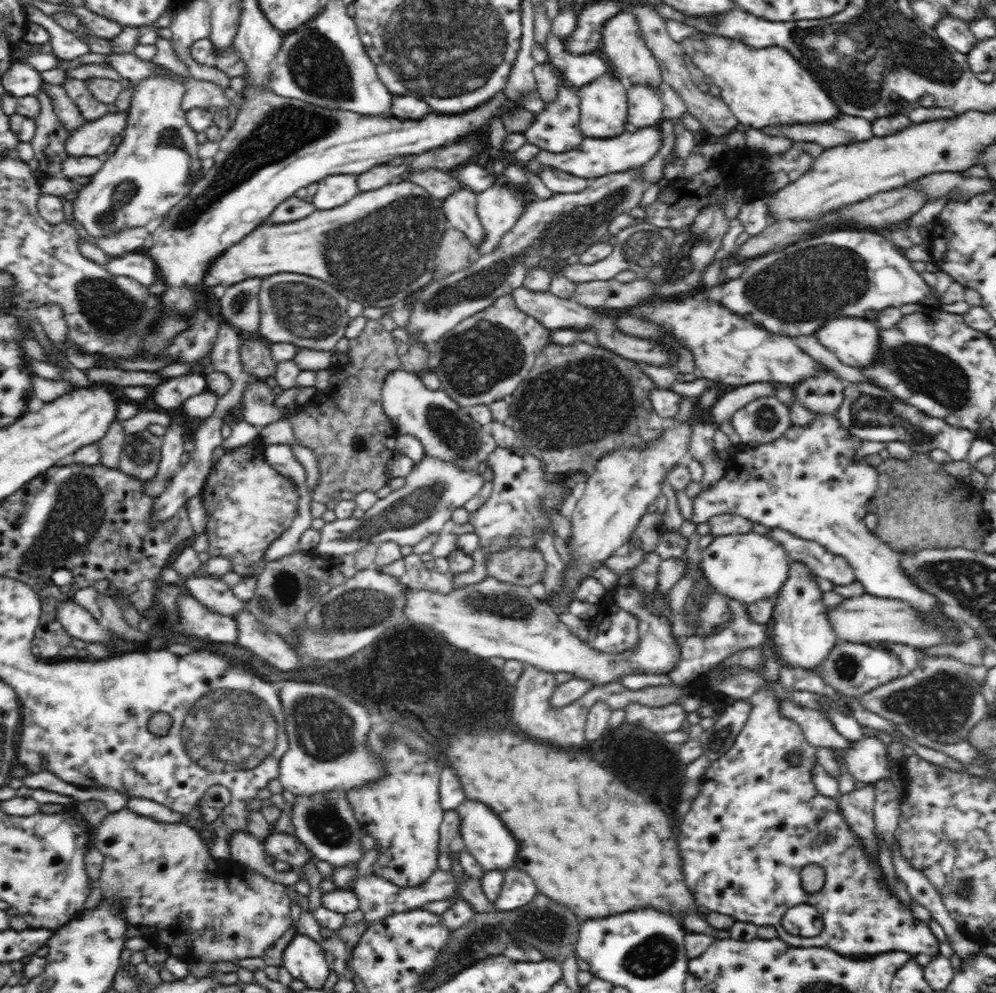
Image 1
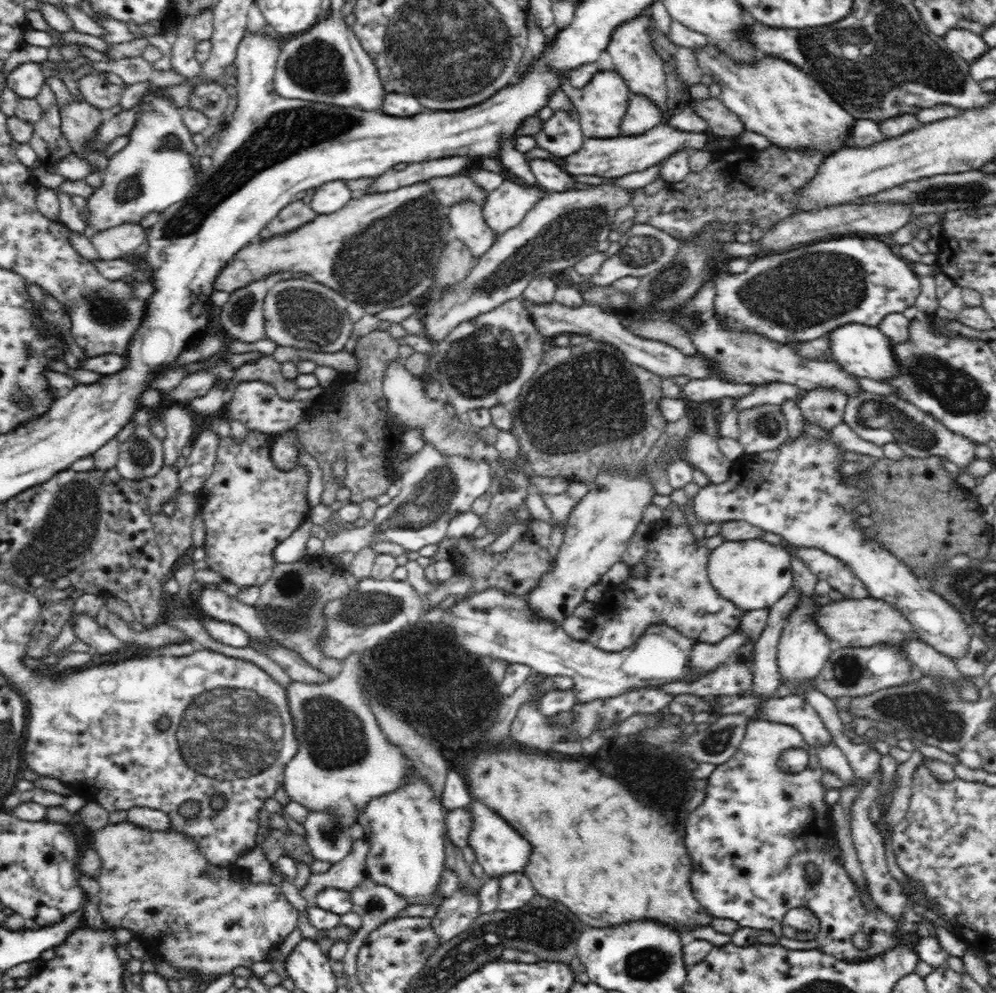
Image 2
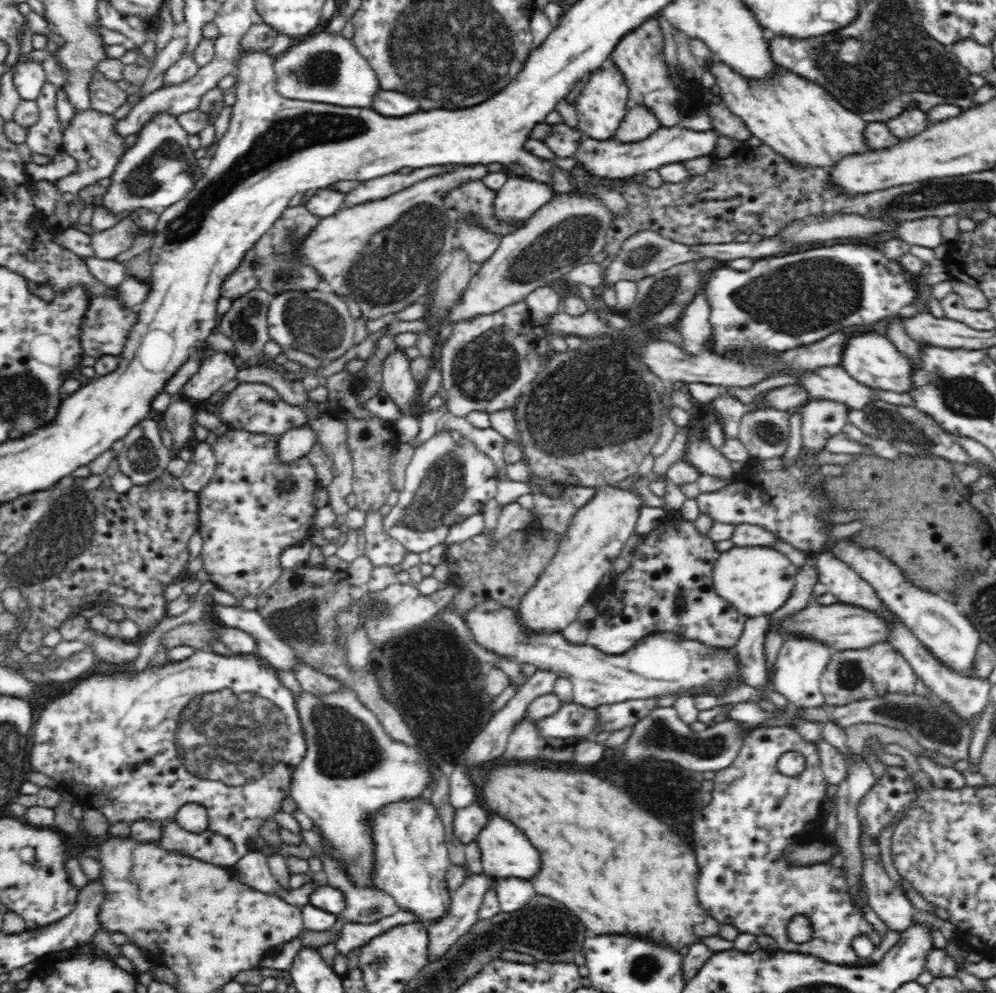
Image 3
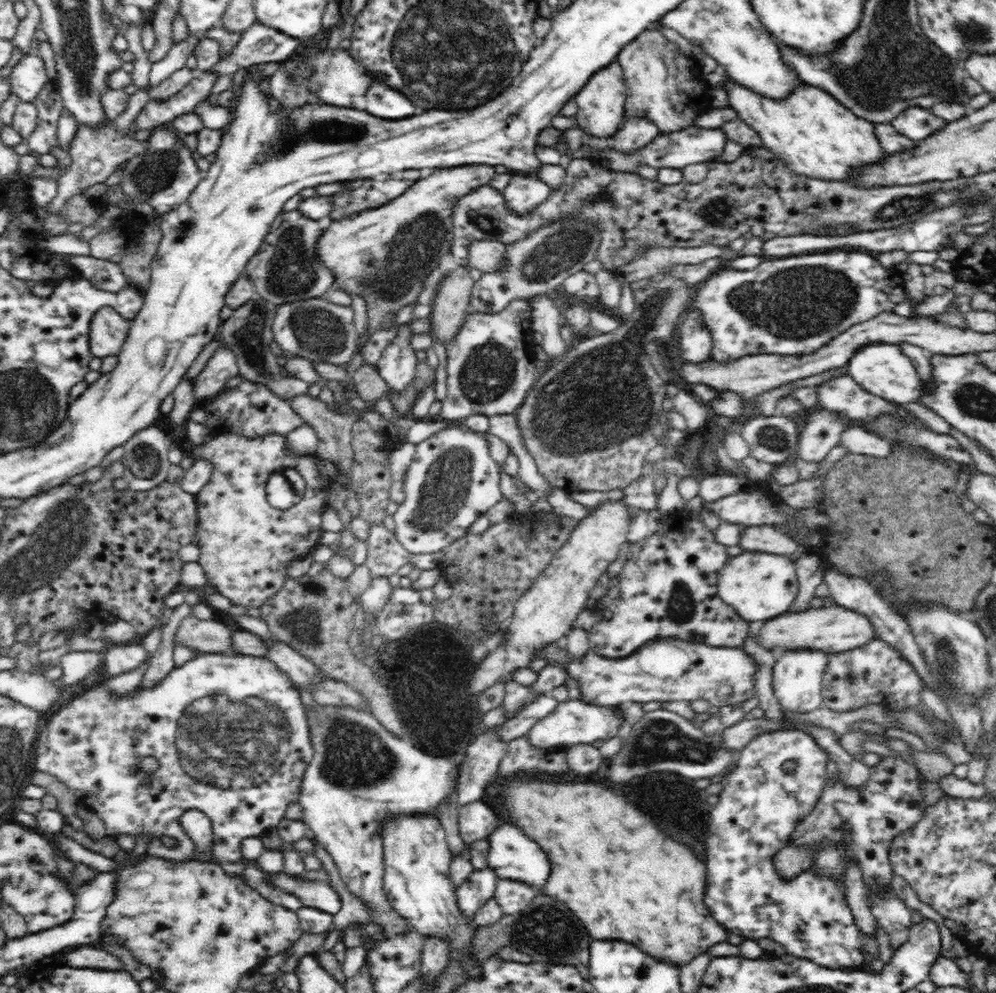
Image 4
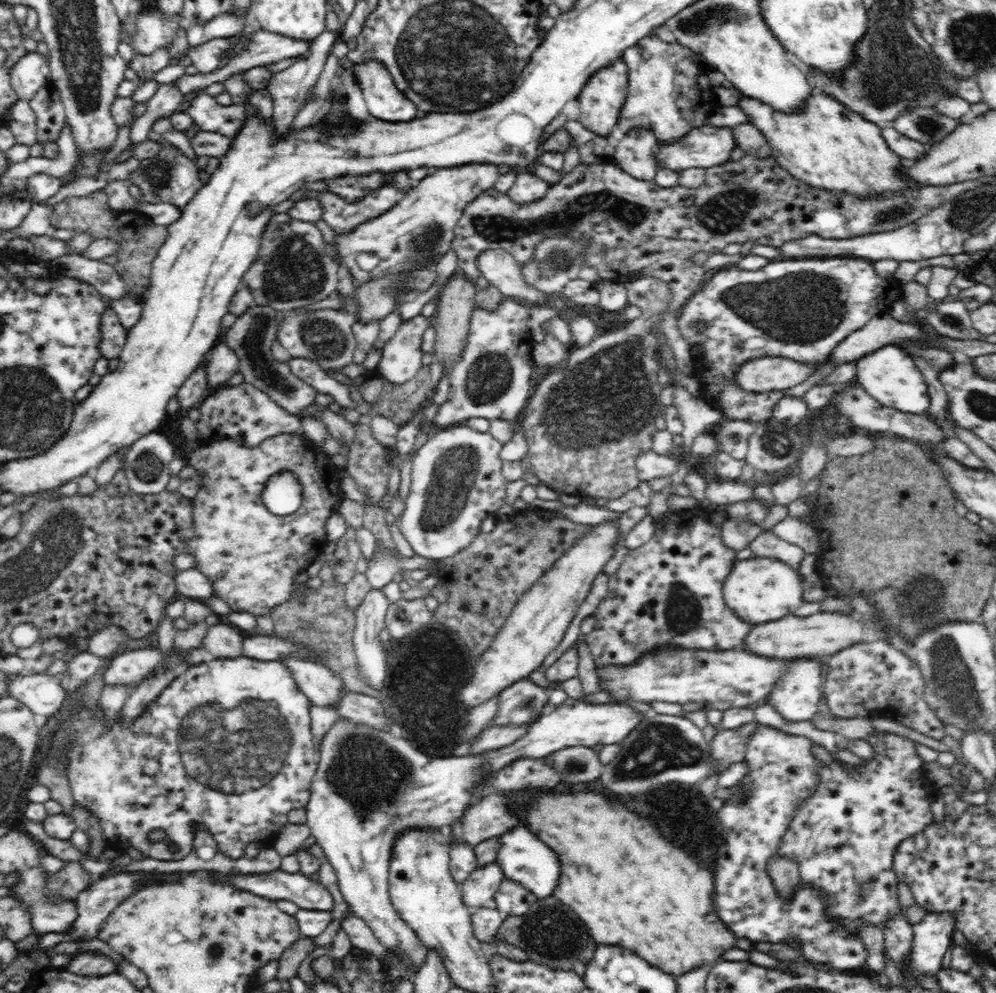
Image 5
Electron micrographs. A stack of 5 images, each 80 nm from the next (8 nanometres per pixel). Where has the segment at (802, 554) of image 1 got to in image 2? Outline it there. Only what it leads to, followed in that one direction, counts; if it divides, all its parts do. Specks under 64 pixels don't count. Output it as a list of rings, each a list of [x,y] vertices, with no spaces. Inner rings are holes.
[[[794,547],[795,554],[814,573],[818,580],[826,580],[831,588],[838,590],[844,599],[866,599],[871,597],[866,585],[844,561],[819,548]]]

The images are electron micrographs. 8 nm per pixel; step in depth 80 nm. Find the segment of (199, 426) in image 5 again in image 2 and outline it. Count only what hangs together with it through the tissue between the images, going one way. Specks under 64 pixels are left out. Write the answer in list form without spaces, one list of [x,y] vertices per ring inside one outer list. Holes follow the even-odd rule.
[[[242,381],[233,388],[230,402],[226,406],[226,416],[230,420],[242,422],[251,431],[274,435],[274,432],[293,430],[294,426],[302,422],[302,418],[306,416],[308,406],[304,401],[287,401],[280,398],[277,390],[266,382]]]

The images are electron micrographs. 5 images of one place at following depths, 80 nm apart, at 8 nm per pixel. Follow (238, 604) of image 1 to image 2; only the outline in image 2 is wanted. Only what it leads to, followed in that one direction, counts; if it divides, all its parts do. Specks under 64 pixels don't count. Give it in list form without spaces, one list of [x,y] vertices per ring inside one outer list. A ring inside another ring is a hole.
[[[198,585],[196,587],[201,591],[196,607],[206,616],[235,624],[247,632],[253,640],[259,640],[263,644],[272,644],[273,638],[268,635],[267,626],[260,621],[253,606],[247,606],[236,598],[228,597],[224,592],[215,589],[216,585]]]

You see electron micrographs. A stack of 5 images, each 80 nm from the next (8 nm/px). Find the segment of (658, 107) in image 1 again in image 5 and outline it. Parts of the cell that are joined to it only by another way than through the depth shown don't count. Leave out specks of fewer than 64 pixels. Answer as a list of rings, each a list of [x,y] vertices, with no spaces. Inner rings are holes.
[[[633,129],[628,134],[617,134],[614,164],[638,180],[654,181],[658,172],[653,160],[657,145],[656,135],[648,129]]]

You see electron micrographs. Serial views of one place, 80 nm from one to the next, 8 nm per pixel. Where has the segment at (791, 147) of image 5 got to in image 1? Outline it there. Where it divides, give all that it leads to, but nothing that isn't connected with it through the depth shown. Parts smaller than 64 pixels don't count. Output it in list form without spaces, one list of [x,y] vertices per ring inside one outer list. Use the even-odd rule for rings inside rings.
[[[715,34],[692,35],[680,44],[694,65],[711,78],[711,84],[720,88],[719,98],[729,106],[742,129],[827,124],[842,114],[820,83],[780,47],[754,49],[736,38]]]

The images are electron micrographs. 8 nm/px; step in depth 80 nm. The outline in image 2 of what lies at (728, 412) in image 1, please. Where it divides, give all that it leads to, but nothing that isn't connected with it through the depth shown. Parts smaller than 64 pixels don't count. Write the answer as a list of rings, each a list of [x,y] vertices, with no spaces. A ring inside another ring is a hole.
[[[782,382],[760,383],[760,386],[756,386],[748,396],[736,398],[734,401],[736,401],[736,409],[741,411],[762,404],[780,406],[786,400],[797,401],[800,396],[802,396],[801,388],[793,384]]]

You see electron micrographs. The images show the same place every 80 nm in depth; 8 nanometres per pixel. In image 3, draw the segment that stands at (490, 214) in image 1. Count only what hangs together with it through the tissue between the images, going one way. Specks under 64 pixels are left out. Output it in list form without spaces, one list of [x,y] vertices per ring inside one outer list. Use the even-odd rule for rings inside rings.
[[[510,177],[496,191],[494,215],[498,223],[522,224],[555,194],[551,186],[527,177]]]

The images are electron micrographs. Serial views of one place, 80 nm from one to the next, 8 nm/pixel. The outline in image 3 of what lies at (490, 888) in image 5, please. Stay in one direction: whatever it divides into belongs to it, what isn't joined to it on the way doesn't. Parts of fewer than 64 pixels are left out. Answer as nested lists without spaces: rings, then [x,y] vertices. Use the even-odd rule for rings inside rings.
[[[484,872],[478,874],[471,873],[467,875],[466,880],[455,891],[450,891],[450,906],[444,912],[444,916],[427,925],[427,936],[429,940],[427,954],[429,962],[438,961],[441,957],[444,957],[446,952],[450,951],[453,944],[478,922],[478,911],[482,906],[482,900],[484,900],[486,892],[494,887],[495,881],[496,878]]]

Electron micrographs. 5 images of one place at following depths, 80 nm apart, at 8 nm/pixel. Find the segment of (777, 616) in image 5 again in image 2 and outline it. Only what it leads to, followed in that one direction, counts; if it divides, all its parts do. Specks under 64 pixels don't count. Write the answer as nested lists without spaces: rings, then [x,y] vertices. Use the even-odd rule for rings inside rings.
[[[762,539],[748,541],[724,541],[724,543],[708,554],[708,576],[711,585],[724,599],[731,601],[738,609],[746,611],[756,611],[768,609],[781,603],[783,597],[793,587],[792,568],[790,567],[790,553],[780,545],[768,544]]]

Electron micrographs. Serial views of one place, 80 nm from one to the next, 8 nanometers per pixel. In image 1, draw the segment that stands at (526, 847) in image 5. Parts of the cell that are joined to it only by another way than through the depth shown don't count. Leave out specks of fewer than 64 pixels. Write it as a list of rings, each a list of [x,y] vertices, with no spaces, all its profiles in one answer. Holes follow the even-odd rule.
[[[466,799],[460,806],[454,808],[454,811],[460,815],[460,836],[466,850],[476,858],[485,871],[505,871],[512,868],[520,846],[516,838],[512,838],[504,822],[500,822],[500,818],[486,804],[478,800]]]

